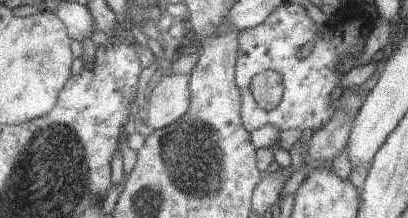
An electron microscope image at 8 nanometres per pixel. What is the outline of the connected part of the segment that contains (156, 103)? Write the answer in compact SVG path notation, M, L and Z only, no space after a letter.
M191 72L166 74L155 87L146 124L149 131L180 121L192 107Z

